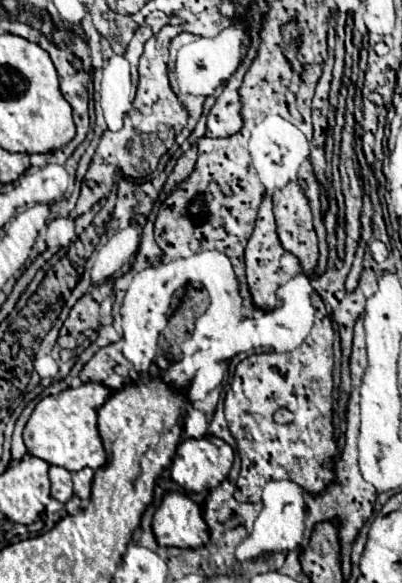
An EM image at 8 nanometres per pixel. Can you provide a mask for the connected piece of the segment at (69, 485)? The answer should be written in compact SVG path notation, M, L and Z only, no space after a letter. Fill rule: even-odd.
M51 465L49 469L49 479L51 479L51 495L65 503L73 497L73 481L71 481L71 473L63 467L57 467L57 465Z

